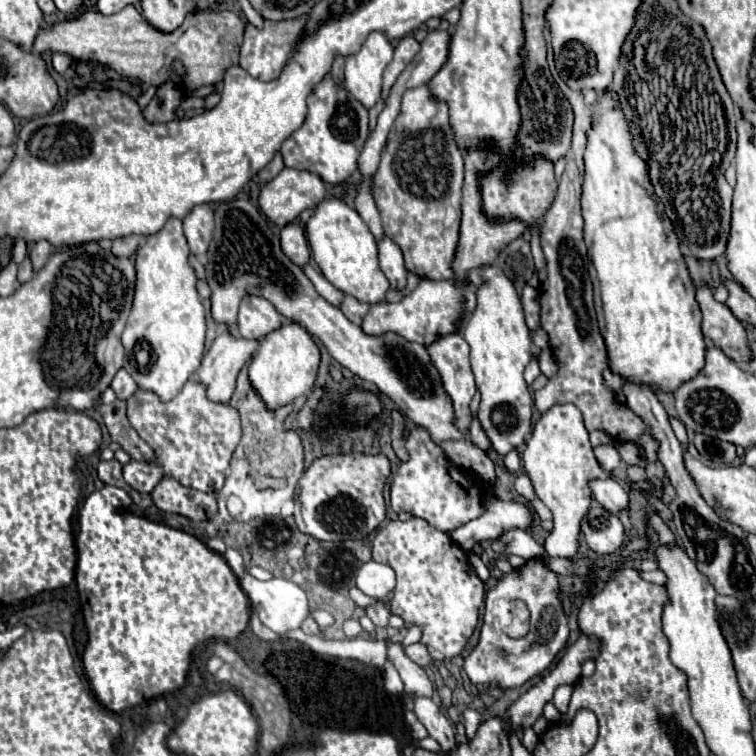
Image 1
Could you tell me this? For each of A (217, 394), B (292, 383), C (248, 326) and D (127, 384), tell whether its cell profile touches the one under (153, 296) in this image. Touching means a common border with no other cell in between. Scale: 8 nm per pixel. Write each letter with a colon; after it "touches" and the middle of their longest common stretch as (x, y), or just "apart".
A: touches (201, 361)
B: apart
C: apart
D: touches (131, 376)

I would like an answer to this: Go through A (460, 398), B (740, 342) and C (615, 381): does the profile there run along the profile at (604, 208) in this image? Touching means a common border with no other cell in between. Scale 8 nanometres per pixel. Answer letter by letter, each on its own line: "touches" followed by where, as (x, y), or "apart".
A: apart
B: touches (701, 313)
C: touches (614, 371)

